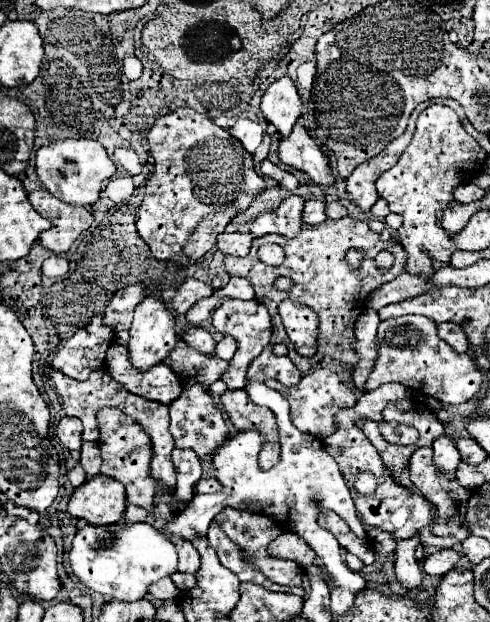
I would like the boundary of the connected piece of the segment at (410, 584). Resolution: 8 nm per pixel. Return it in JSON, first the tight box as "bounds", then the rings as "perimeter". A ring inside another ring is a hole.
{"bounds":[395,534,423,590],"perimeter":[[[415,534],[411,540],[403,540],[397,542],[397,550],[395,550],[395,576],[397,582],[405,588],[405,590],[415,590],[421,588],[423,582],[423,572],[419,568],[419,560],[415,558],[415,548],[419,544],[419,534]]]}

